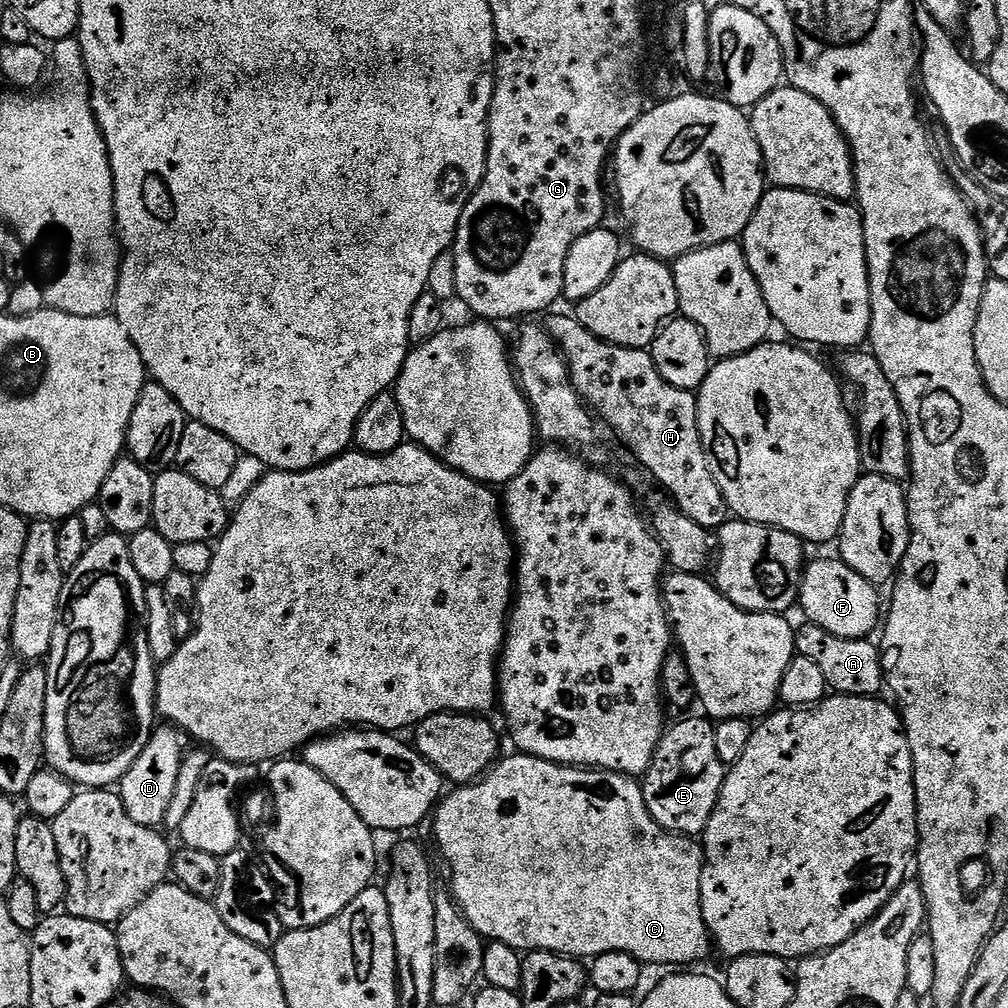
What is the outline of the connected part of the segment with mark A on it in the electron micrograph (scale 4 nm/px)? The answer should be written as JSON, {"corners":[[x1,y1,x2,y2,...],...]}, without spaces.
{"corners":[[801,623,796,628,796,651,801,656,810,658,822,669,829,689,841,696,870,696,873,698,881,695,885,687,884,667,880,661,879,647,871,639,851,640,838,638,817,624]]}

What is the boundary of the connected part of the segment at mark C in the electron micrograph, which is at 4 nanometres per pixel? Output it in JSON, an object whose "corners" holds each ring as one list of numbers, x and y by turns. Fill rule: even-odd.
{"corners":[[515,754,516,756,505,755,497,759,496,763,480,777,479,780,457,787,456,792,452,792,441,799,438,807,434,812,434,821,436,820,436,844,440,847,440,852,444,855,444,860,448,863,448,868,452,871,452,882,450,889,452,899,455,900,456,906,460,909,461,915,468,920,468,924,477,934,488,942,505,944,516,949,521,954,529,952,557,952,559,956,571,956,573,958,595,958,606,954,607,952,625,952,630,954,634,959,639,960,641,965,648,964,680,964,676,966,692,966,695,960,704,960,708,956,708,951,713,951,714,945,711,936,708,935,708,927,702,918,702,902,700,901,700,883,702,882,702,870,704,869,704,849,691,836,679,836,676,832,668,832,659,824,650,814,646,806,646,798,641,781,634,776,624,776,620,772,606,772,595,768,573,768,571,764,555,764,549,760,543,760,537,756,525,756]]}

